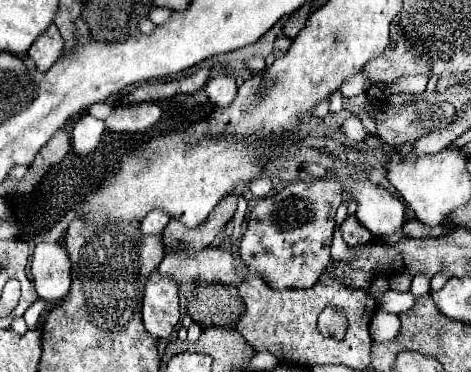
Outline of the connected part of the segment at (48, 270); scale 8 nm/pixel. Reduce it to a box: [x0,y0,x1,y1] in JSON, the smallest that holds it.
[31,243,71,303]

